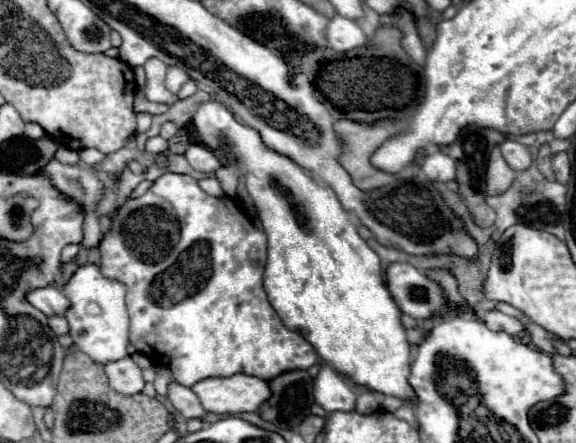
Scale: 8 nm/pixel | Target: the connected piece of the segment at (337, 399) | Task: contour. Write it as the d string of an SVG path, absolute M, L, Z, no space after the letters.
M319 363L319 373L313 379L313 397L327 411L353 411L357 391L327 363Z

